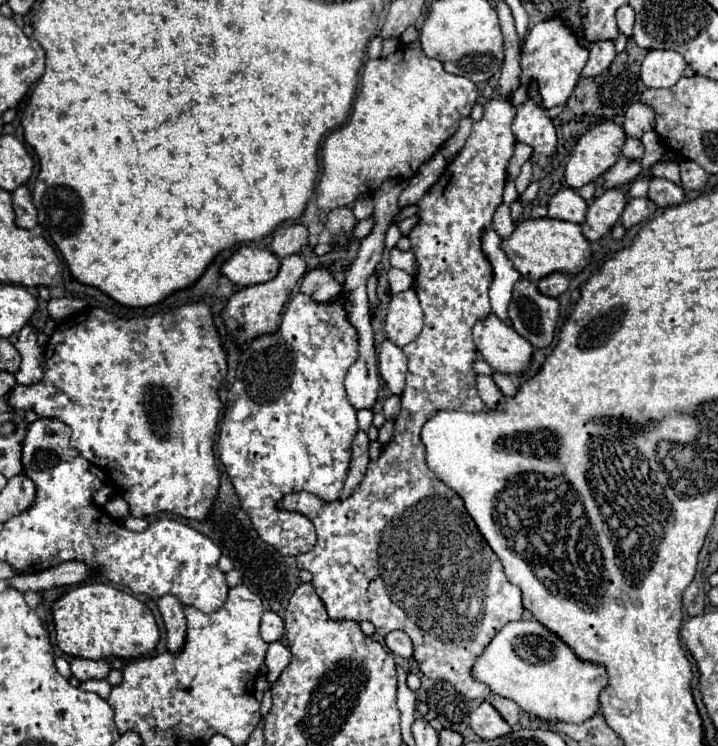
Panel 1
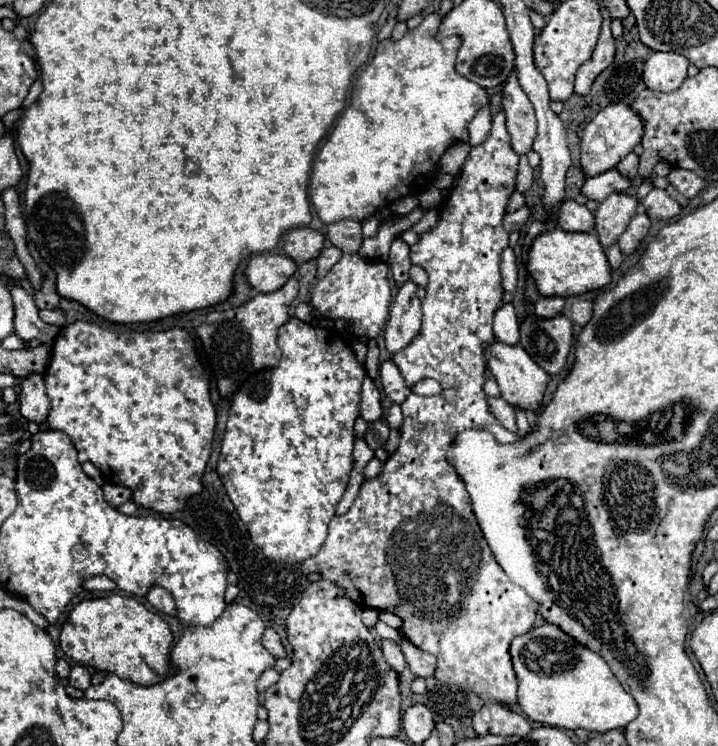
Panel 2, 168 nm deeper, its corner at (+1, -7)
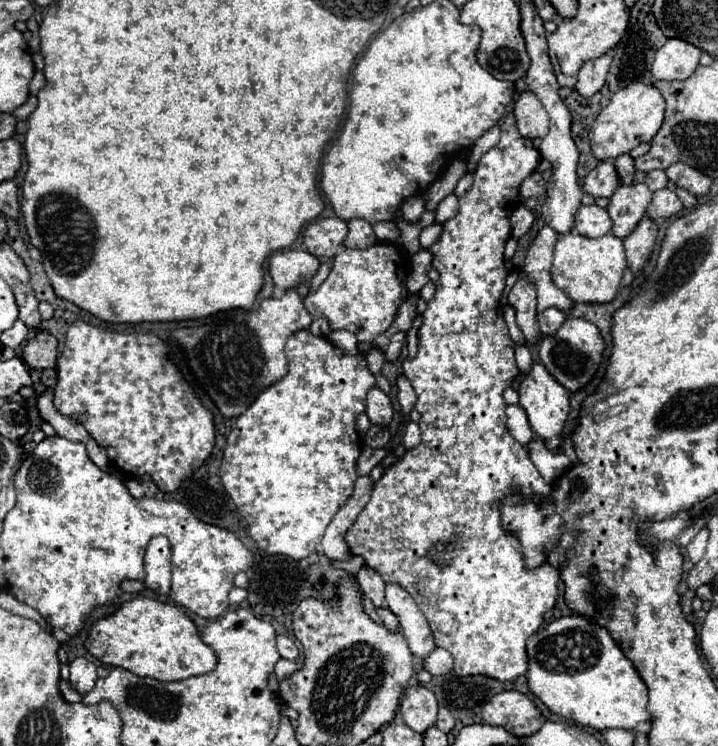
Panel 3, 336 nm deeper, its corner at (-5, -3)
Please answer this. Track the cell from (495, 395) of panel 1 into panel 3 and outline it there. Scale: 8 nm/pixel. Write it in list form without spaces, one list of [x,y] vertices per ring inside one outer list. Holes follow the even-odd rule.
[[[508,406],[506,408],[506,418],[508,418],[508,422],[506,422],[506,426],[508,426],[508,430],[510,430],[510,434],[516,438],[516,440],[520,440],[520,444],[528,444],[528,440],[532,440],[532,428],[530,428],[530,422],[528,422],[528,418],[526,418],[526,412],[520,408],[520,406]]]

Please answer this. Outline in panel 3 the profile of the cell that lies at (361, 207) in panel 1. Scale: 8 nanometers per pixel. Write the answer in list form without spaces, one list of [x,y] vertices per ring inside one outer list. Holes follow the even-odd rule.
[[[376,222],[372,228],[374,228],[374,234],[376,234],[378,242],[382,242],[382,244],[396,244],[398,228],[396,228],[394,222]]]

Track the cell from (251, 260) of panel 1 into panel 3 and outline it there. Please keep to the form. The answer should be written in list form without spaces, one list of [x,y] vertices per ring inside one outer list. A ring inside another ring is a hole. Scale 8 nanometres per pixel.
[[[280,250],[268,260],[268,272],[282,290],[296,288],[300,282],[310,282],[318,266],[318,258],[306,250]]]

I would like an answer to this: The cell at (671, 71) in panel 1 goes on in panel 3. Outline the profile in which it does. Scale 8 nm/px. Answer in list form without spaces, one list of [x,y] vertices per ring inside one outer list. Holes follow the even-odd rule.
[[[670,38],[656,52],[656,60],[652,64],[652,76],[656,80],[686,80],[698,66],[702,50],[684,42]]]

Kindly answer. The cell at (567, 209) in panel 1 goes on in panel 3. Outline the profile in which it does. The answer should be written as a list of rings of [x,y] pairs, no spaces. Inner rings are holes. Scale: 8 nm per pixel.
[[[596,204],[592,206],[580,206],[576,216],[574,216],[574,228],[576,232],[580,232],[582,236],[588,238],[600,238],[604,234],[610,232],[612,228],[612,220],[608,216],[608,212]]]

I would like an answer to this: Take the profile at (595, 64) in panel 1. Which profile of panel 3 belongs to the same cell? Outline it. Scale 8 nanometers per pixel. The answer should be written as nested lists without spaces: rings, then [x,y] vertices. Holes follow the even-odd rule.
[[[604,54],[602,58],[596,58],[596,60],[586,62],[580,68],[580,72],[578,72],[576,92],[580,96],[584,96],[584,98],[596,94],[604,86],[604,82],[606,82],[606,74],[608,74],[610,62],[612,62],[612,56],[610,54]]]

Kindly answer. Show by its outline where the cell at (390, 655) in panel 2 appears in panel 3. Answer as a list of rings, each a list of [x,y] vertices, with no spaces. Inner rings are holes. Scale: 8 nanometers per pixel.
[[[378,608],[378,616],[384,620],[384,626],[386,626],[392,634],[400,632],[398,620],[396,620],[396,616],[392,616],[392,612],[388,612],[388,608]]]

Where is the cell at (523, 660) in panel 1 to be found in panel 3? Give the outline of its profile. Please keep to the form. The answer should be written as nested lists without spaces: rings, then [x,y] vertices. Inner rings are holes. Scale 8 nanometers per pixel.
[[[562,616],[548,626],[540,628],[536,634],[532,634],[526,642],[528,652],[528,686],[530,692],[544,702],[544,706],[566,720],[572,720],[582,726],[590,726],[596,730],[608,730],[608,728],[622,728],[622,730],[634,730],[636,724],[648,722],[650,714],[646,712],[648,704],[648,690],[636,670],[632,668],[632,662],[624,658],[618,644],[608,636],[606,628],[600,628],[592,624],[588,618],[582,616]]]

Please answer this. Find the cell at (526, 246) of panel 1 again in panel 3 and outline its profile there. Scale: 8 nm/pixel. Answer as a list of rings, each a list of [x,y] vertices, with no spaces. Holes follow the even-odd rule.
[[[578,232],[560,234],[554,246],[554,262],[552,262],[552,280],[554,284],[572,300],[572,302],[610,302],[622,280],[622,272],[626,268],[626,256],[622,240],[614,234],[606,234],[602,238],[588,238]]]

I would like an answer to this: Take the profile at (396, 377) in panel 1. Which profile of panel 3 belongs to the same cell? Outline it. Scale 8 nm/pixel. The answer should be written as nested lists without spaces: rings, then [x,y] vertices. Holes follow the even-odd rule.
[[[402,374],[396,378],[396,386],[398,386],[398,402],[402,406],[402,412],[404,412],[404,420],[408,422],[408,414],[410,410],[414,408],[416,404],[416,392],[412,388],[412,382]]]

